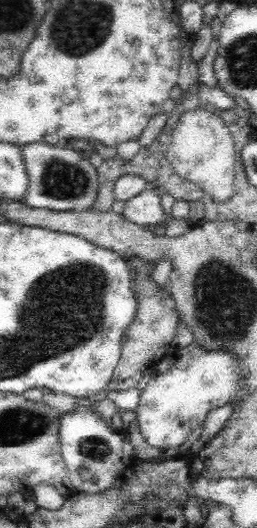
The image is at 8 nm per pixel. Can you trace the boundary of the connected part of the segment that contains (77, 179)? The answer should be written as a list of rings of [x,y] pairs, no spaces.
[[[29,143],[19,145],[27,172],[28,189],[23,201],[31,208],[61,211],[89,210],[98,198],[99,172],[89,159],[80,155],[78,147],[60,143]]]

